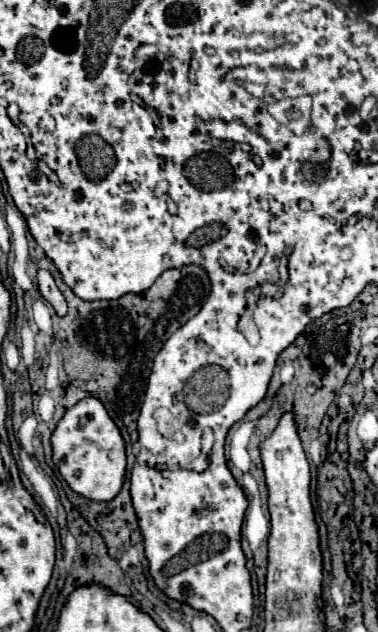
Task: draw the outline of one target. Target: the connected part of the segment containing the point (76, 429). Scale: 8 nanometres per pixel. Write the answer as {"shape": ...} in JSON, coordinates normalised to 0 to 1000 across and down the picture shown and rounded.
{"shape":[[[238,625],[175,650],[138,685],[138,710],[153,745],[201,780],[249,793],[291,793],[317,780],[333,752],[333,707],[265,631]]]}

